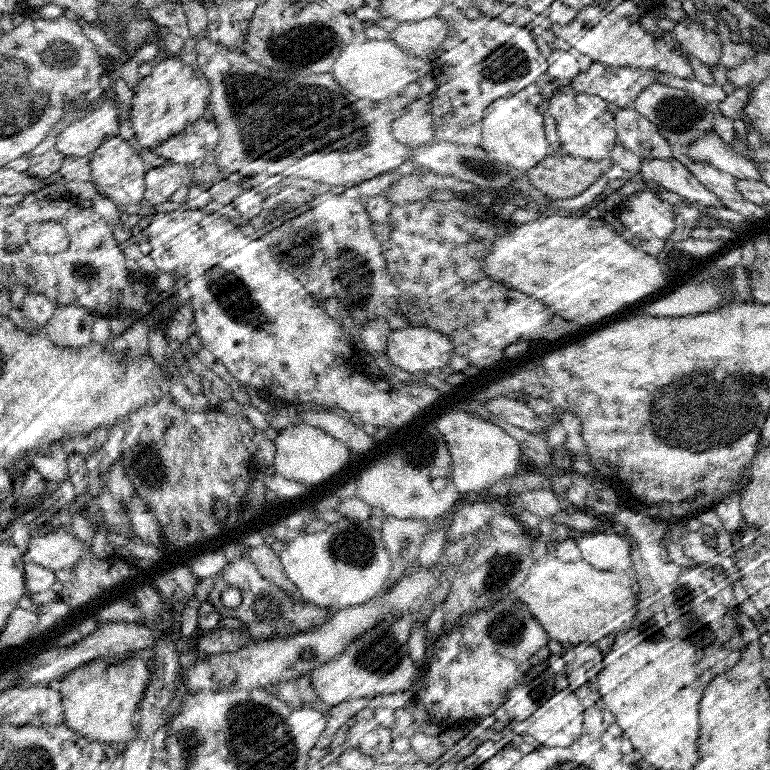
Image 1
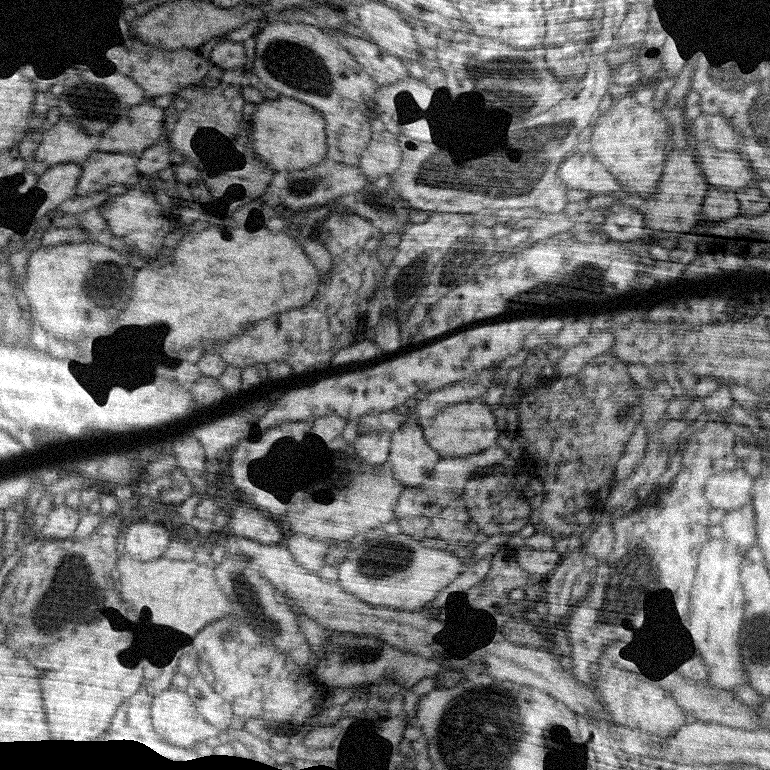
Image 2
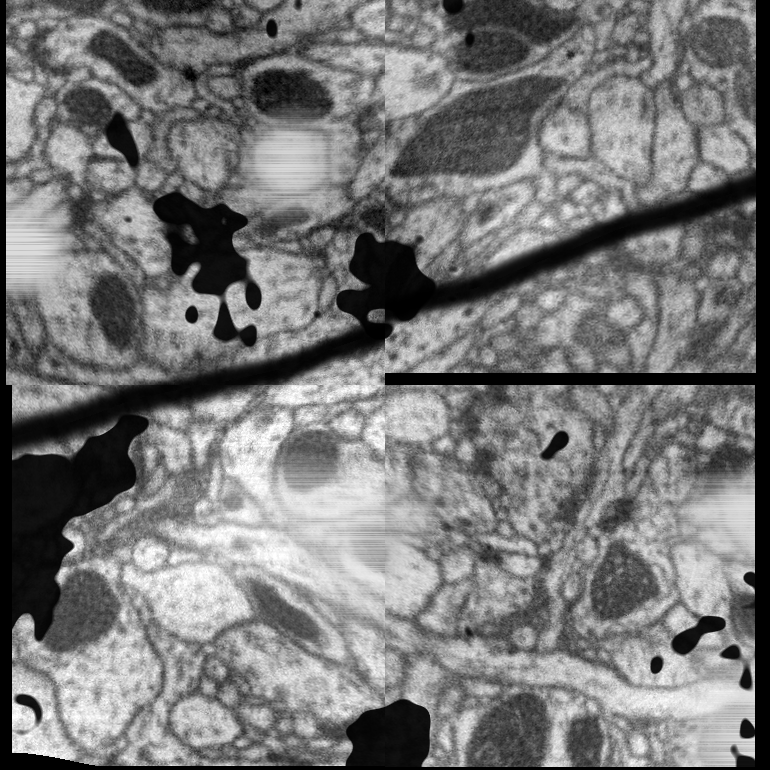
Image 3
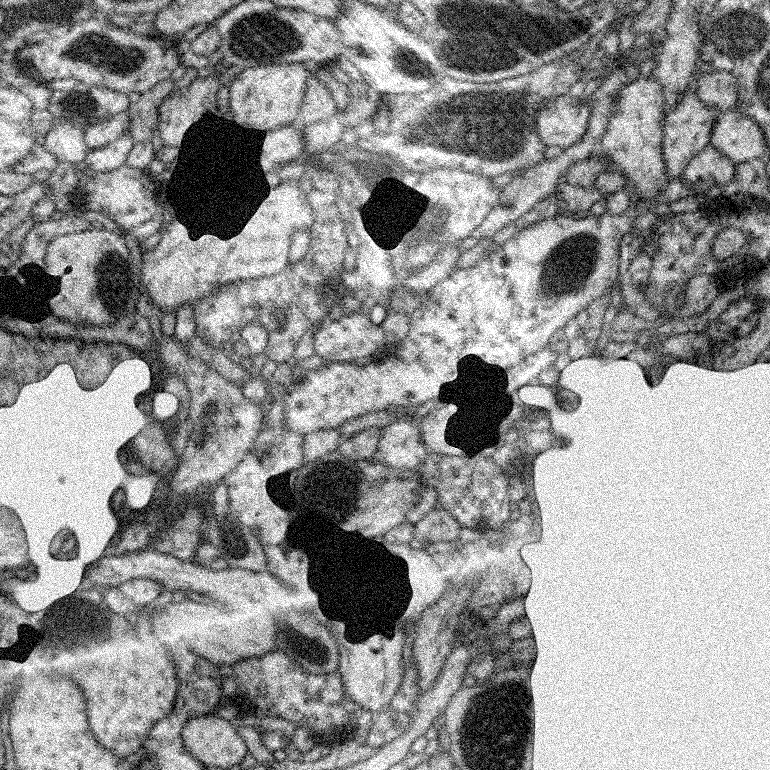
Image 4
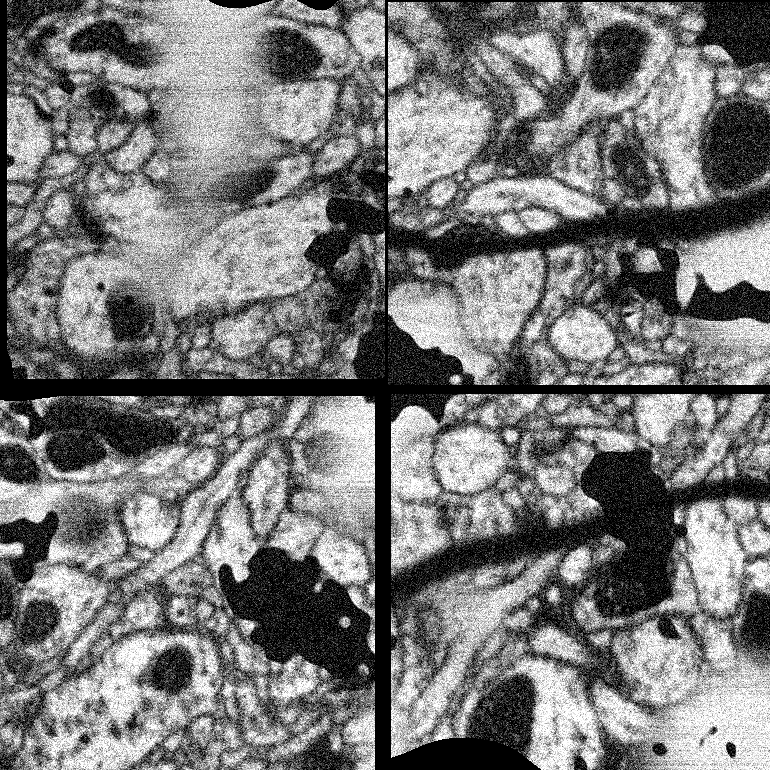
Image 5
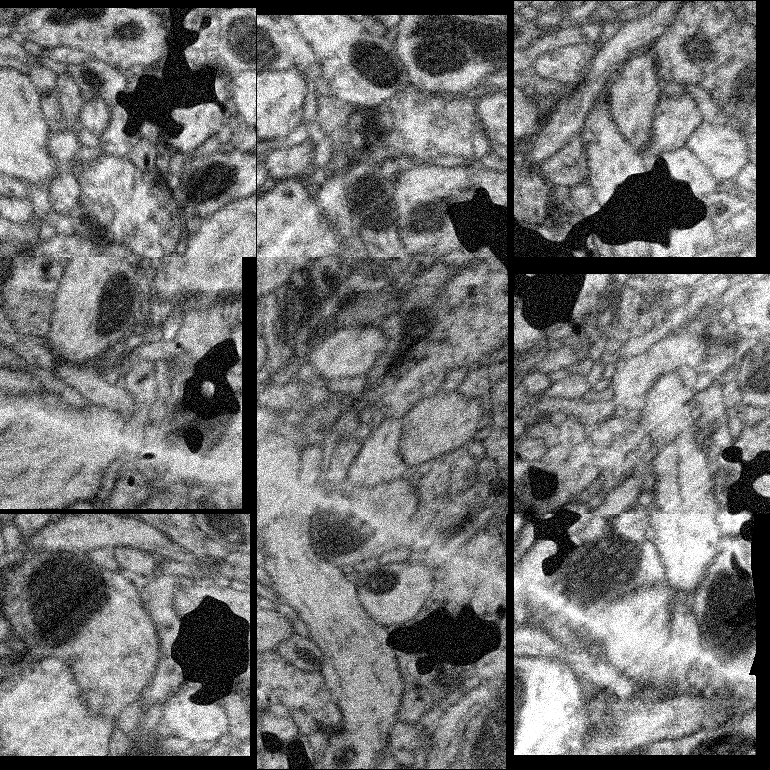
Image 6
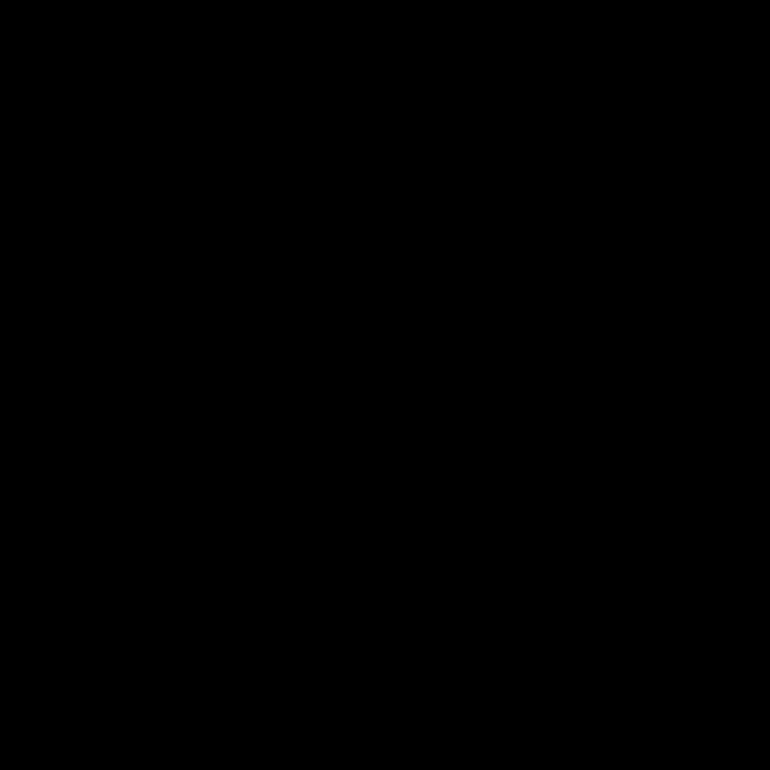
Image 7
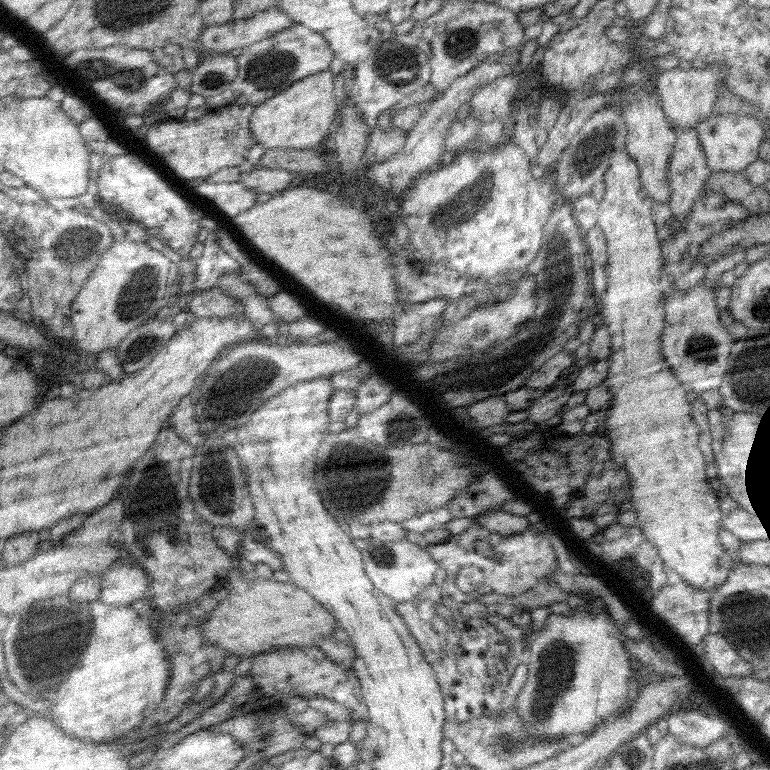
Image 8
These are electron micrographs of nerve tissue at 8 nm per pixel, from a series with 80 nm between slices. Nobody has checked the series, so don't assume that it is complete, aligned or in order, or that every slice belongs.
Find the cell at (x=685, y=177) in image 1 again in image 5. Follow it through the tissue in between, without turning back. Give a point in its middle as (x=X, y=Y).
(x=142, y=143)

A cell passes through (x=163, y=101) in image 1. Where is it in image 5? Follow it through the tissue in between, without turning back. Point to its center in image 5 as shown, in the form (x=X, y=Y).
(x=234, y=557)

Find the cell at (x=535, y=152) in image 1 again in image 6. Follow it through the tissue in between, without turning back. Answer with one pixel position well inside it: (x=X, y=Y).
(x=267, y=106)

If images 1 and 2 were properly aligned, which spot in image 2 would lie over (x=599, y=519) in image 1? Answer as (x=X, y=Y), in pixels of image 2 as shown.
(x=155, y=510)

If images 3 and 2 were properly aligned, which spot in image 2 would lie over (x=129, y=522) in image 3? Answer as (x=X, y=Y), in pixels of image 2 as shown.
(x=122, y=508)

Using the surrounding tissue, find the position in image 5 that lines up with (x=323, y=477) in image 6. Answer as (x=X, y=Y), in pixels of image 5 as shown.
(x=742, y=89)

